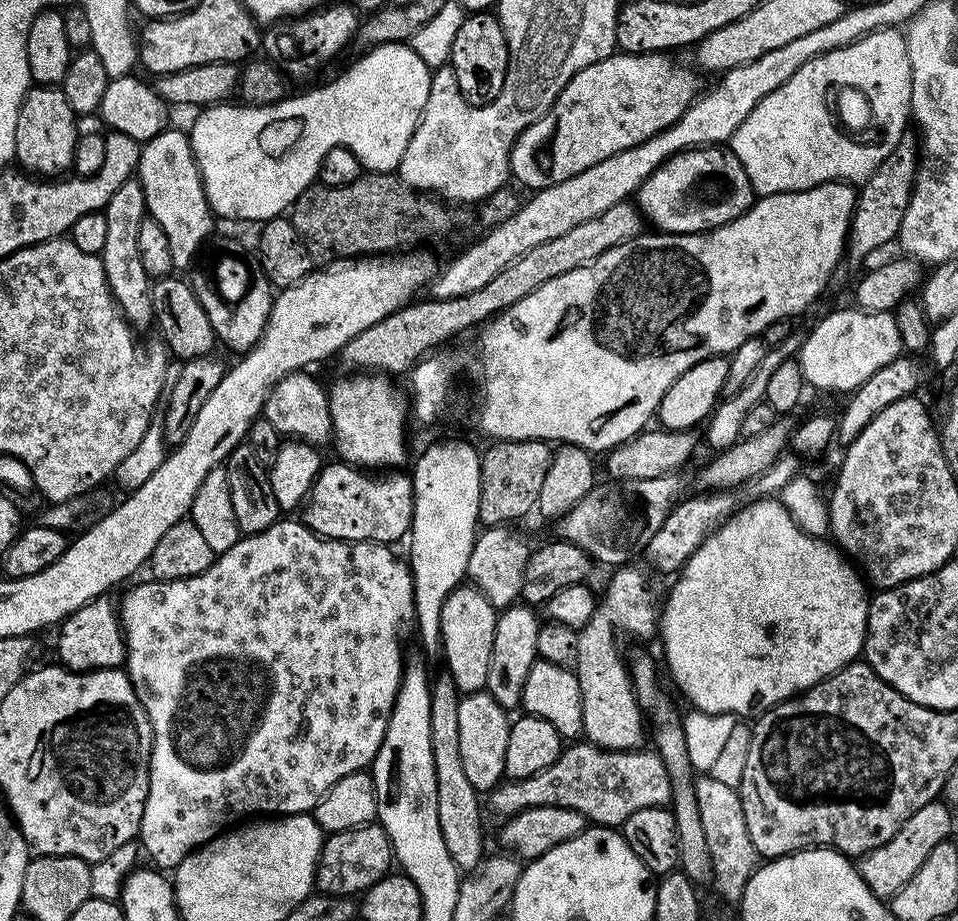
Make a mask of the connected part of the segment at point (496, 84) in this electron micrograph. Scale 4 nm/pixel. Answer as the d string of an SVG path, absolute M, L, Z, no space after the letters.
M488 10L465 15L462 26L458 26L458 34L454 38L450 61L462 98L466 98L466 102L471 104L494 102L494 98L502 94L502 82L506 82L509 55L510 38L500 25L499 15Z

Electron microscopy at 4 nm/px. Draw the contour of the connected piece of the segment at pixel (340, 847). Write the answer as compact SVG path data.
M380 823L363 824L350 830L331 833L321 843L320 860L316 864L315 887L326 894L359 897L383 876L389 875L394 859L390 838Z

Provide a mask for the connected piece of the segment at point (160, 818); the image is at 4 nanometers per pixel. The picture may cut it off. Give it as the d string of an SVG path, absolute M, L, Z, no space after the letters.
M281 518L271 524L266 530L241 535L240 541L230 550L219 553L210 567L202 570L202 574L191 576L185 580L157 580L149 579L149 584L140 584L132 588L124 596L124 601L119 601L118 611L120 614L120 626L124 629L124 651L126 653L126 671L134 690L138 694L138 702L146 710L152 727L152 753L150 754L150 786L146 794L146 810L142 810L142 822L140 823L139 845L143 855L149 856L151 863L160 870L174 870L191 852L208 844L221 832L231 829L237 822L245 818L252 818L255 812L260 814L279 814L280 816L299 816L308 814L316 807L316 803L323 798L326 790L338 782L338 778L346 778L346 774L363 772L371 765L372 760L378 754L378 746L382 746L382 738L386 738L386 726L390 722L390 714L394 710L396 695L400 689L400 678L404 675L405 657L400 657L400 628L413 623L416 619L415 612L415 588L412 585L412 572L409 565L402 559L396 560L392 553L393 549L386 544L371 544L369 540L362 542L350 542L349 540L327 540L317 532L311 532L307 526L296 518Z

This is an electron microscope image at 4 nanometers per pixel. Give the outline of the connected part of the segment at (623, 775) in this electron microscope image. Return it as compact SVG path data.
M572 742L561 751L560 756L554 762L554 766L546 766L538 774L530 774L530 778L521 780L508 780L501 782L491 789L486 796L486 808L499 818L513 816L515 812L521 812L534 806L562 806L566 810L578 810L578 814L584 816L585 821L593 825L619 829L639 808L654 808L664 806L671 801L671 782L667 776L666 766L655 751L637 750L635 752L605 752L602 748L587 742Z

